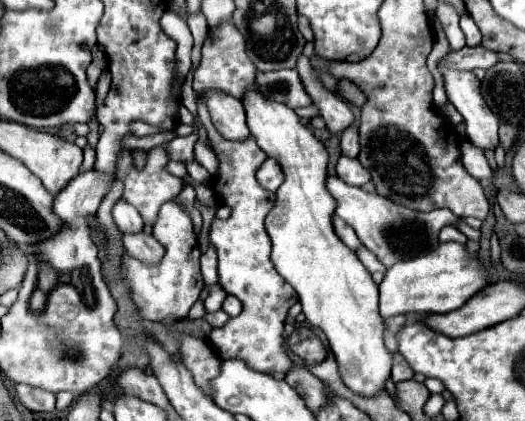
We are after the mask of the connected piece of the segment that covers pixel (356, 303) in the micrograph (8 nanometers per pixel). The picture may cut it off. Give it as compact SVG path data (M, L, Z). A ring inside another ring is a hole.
M252 83L246 87L246 93L242 95L242 103L246 109L246 123L256 139L258 147L268 155L278 159L282 165L282 171L286 175L284 183L276 191L276 205L266 217L266 231L272 239L272 263L280 275L284 275L286 281L296 289L298 299L302 303L302 311L310 325L320 327L324 335L328 337L330 349L338 363L338 373L344 381L344 385L360 395L360 397L376 397L378 391L386 389L386 381L392 373L392 353L384 345L384 333L386 323L378 315L378 285L372 281L370 273L364 269L360 259L352 249L348 249L332 229L332 215L334 215L334 197L326 189L326 165L328 165L328 153L324 145L314 137L314 133L300 123L300 117L294 113L294 109L274 103L272 99L266 99Z

